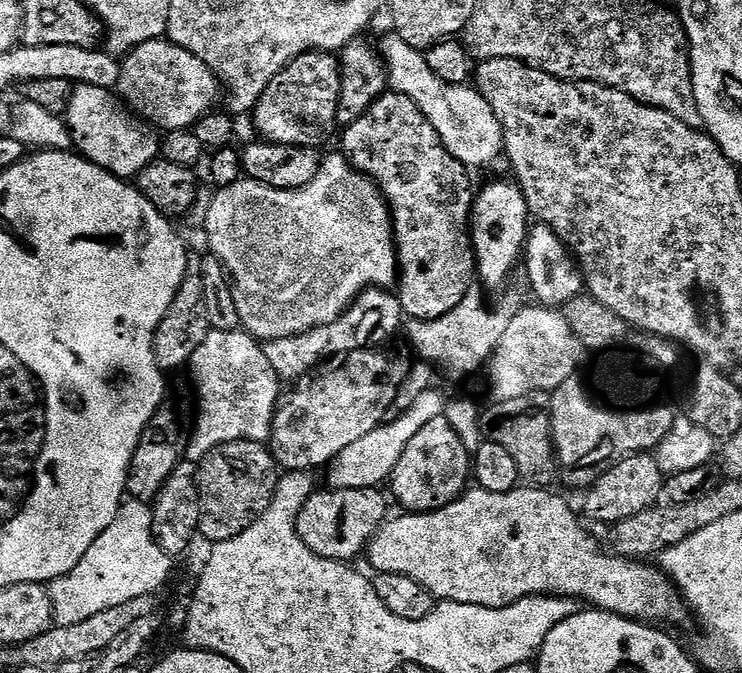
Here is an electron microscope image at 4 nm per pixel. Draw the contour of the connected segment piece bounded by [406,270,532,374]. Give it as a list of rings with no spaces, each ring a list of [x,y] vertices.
[[[522,270],[513,271],[509,276],[509,281],[505,285],[503,291],[503,298],[500,302],[500,314],[492,314],[487,312],[484,308],[485,293],[480,291],[477,285],[472,285],[470,290],[467,291],[466,297],[458,306],[450,310],[449,313],[444,314],[442,318],[435,321],[424,321],[409,319],[406,324],[406,332],[408,328],[408,336],[419,353],[418,356],[430,364],[437,366],[439,369],[444,368],[452,374],[472,374],[480,369],[491,359],[491,355],[496,351],[497,345],[500,344],[502,334],[506,330],[506,326],[510,324],[512,318],[521,311],[523,307],[527,307],[532,296],[531,280],[528,274]]]

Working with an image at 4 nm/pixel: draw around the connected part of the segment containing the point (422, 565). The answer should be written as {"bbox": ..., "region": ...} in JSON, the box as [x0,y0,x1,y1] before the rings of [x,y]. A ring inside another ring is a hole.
{"bbox":[366,486,690,624],"region":[[[476,486],[459,496],[450,506],[440,508],[436,512],[418,512],[415,514],[400,514],[397,520],[393,518],[385,519],[384,523],[376,529],[375,536],[368,542],[366,557],[370,563],[376,567],[377,573],[389,572],[390,574],[406,574],[414,578],[426,590],[430,590],[432,596],[440,602],[449,600],[450,602],[462,602],[470,606],[486,606],[487,608],[505,608],[514,602],[518,602],[527,596],[570,596],[585,600],[585,605],[601,612],[612,612],[615,616],[624,616],[627,620],[639,620],[641,622],[660,622],[656,620],[669,620],[672,624],[680,624],[687,616],[690,616],[686,601],[679,588],[672,583],[672,577],[659,567],[651,563],[639,560],[628,560],[625,556],[618,556],[611,551],[603,550],[600,552],[600,544],[584,529],[585,521],[563,500],[560,496],[555,496],[552,492],[543,492],[540,486],[518,486],[513,492],[506,494],[494,494],[490,490]]]}

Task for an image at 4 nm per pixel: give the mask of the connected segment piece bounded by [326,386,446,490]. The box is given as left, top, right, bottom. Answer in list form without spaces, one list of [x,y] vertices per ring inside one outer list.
[[[433,386],[424,394],[419,395],[414,401],[413,408],[406,410],[394,422],[382,423],[374,430],[370,430],[370,434],[358,438],[358,442],[346,446],[346,450],[342,450],[342,454],[335,456],[332,463],[327,465],[327,487],[341,488],[342,490],[362,490],[363,488],[380,488],[387,485],[394,474],[394,466],[398,466],[403,452],[406,451],[406,446],[410,446],[410,441],[418,435],[418,430],[422,430],[422,426],[434,422],[434,418],[444,415],[446,396],[443,396],[438,388]]]

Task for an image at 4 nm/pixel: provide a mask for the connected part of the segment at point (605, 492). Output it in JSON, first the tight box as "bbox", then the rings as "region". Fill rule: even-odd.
{"bbox":[583,452,666,526],"region":[[[640,452],[636,456],[626,458],[618,462],[618,466],[602,474],[602,478],[595,480],[587,489],[588,497],[584,500],[583,515],[589,521],[597,520],[605,526],[617,524],[626,518],[634,518],[634,514],[642,514],[642,510],[655,508],[661,503],[665,479],[666,474],[660,469],[660,463],[657,462],[655,455]]]}

